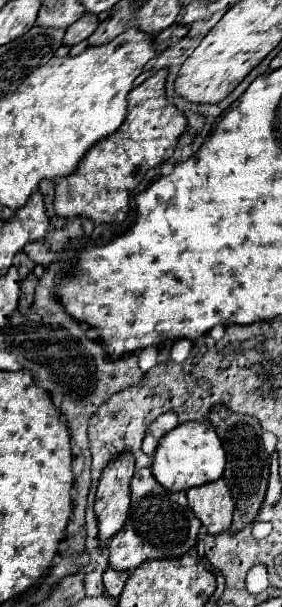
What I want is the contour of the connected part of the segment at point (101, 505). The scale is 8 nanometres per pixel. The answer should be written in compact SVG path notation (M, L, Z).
M124 454L124 458L116 458L112 466L104 468L96 492L96 502L94 502L100 548L106 548L108 540L114 534L118 534L126 522L128 508L130 508L132 476L134 476L134 458L130 454Z

